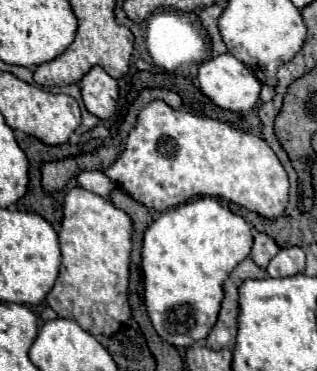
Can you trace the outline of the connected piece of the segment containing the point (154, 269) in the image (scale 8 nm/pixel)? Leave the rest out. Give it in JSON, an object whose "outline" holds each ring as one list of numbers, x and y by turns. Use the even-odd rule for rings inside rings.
{"outline":[[198,198,196,202,186,202,160,214,146,228,142,240,144,304,158,336,176,348,188,348,200,340,206,340,218,318,222,302,222,282,232,272,232,268,250,254,250,248,252,226,242,216,232,214,216,198]]}

